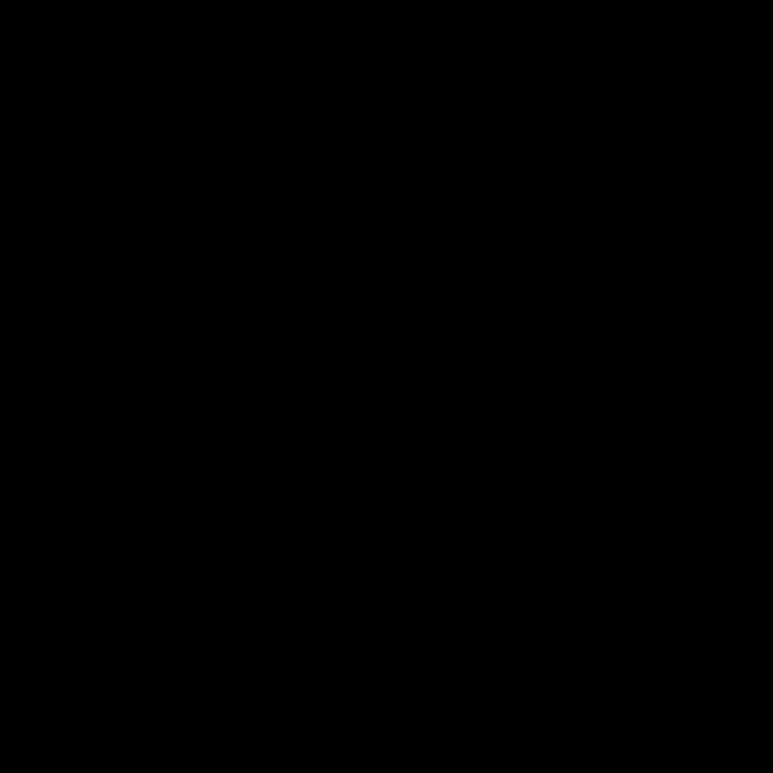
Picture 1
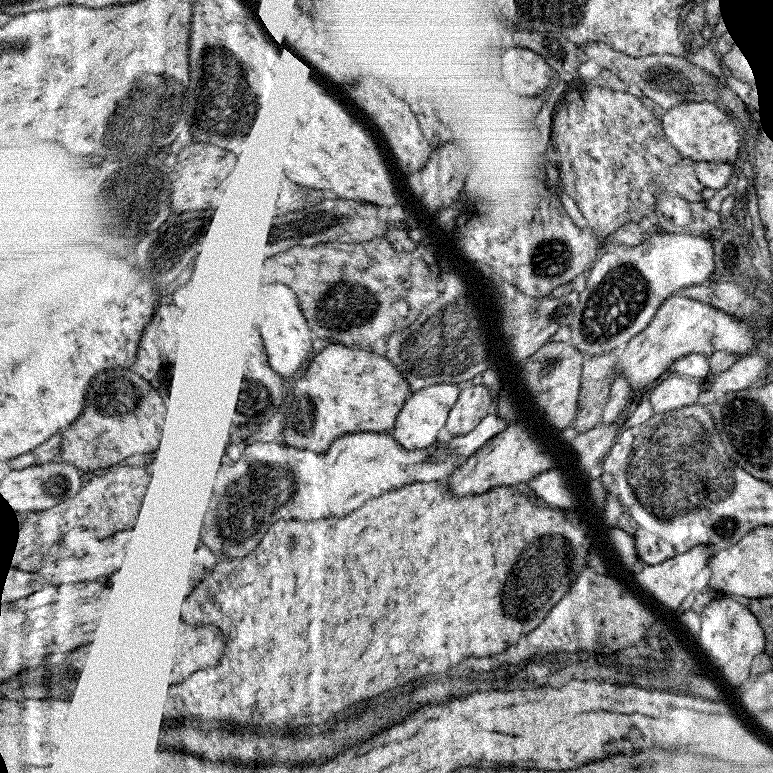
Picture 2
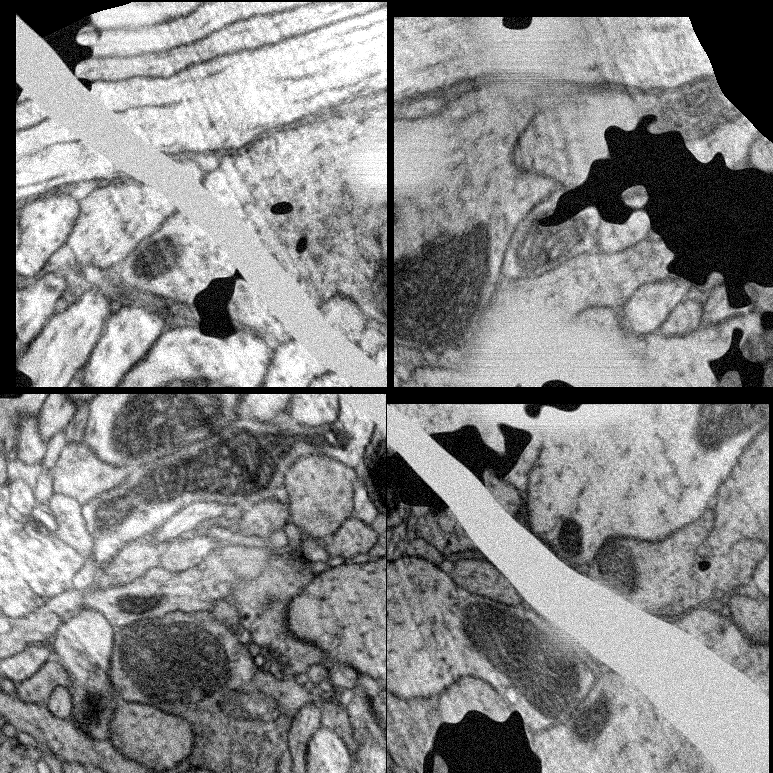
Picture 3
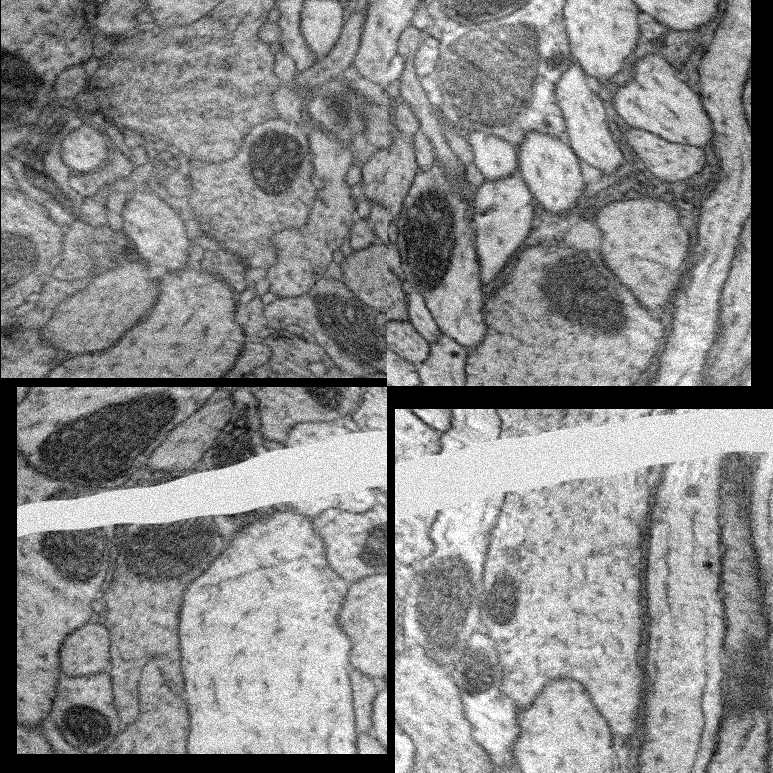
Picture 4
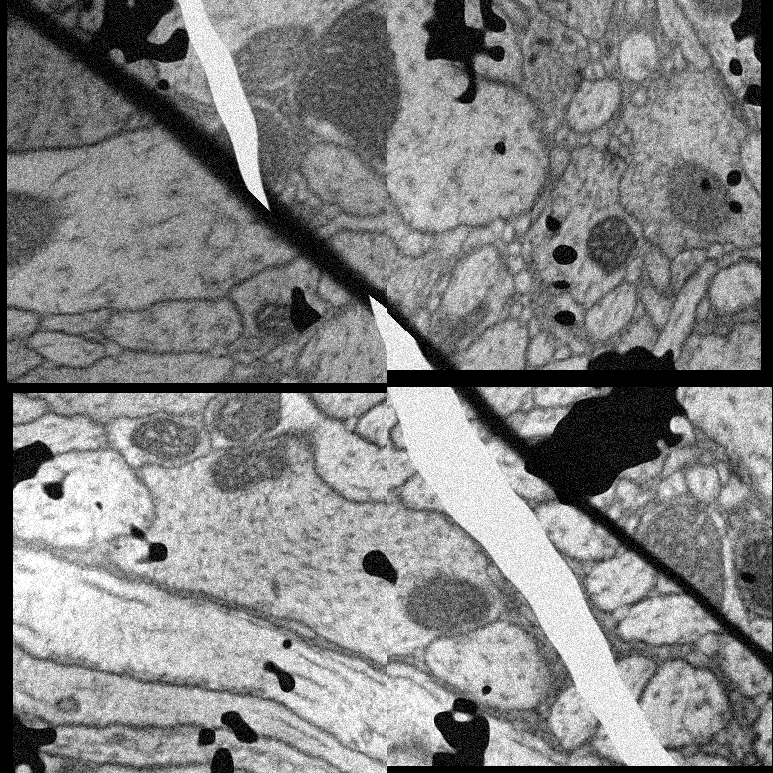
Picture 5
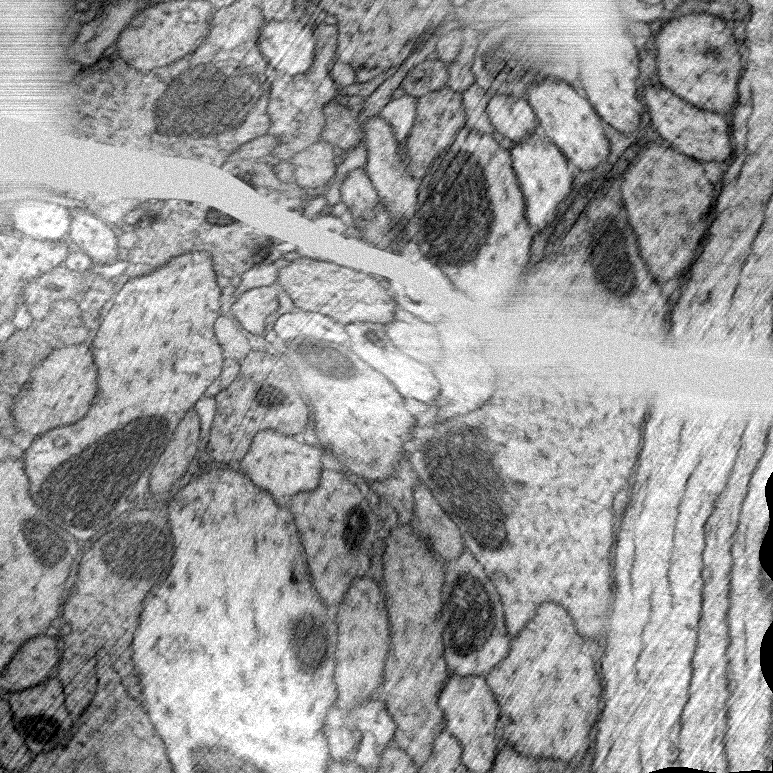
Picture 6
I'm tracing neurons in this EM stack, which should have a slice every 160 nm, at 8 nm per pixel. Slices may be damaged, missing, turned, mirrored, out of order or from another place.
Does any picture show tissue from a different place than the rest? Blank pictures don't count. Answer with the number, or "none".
none

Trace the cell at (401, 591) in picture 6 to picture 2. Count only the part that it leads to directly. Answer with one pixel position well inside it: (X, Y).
(108, 504)

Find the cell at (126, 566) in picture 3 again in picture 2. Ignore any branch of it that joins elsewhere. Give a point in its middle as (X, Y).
(597, 381)

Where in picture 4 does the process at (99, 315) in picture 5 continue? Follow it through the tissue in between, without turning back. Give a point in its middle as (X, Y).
(367, 689)

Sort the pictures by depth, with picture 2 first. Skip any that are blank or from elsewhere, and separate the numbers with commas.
2, 4, 5, 6, 3

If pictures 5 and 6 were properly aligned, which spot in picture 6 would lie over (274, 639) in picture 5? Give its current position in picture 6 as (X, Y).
(646, 516)

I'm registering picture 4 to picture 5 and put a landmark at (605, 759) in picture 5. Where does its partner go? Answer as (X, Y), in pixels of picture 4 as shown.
(699, 122)

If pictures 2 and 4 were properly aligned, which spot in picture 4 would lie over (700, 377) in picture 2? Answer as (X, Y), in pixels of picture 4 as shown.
(418, 42)

